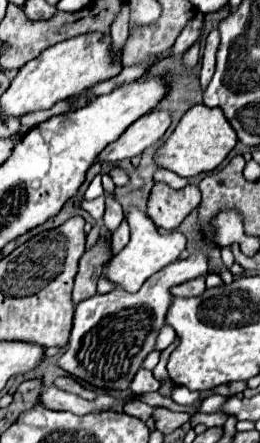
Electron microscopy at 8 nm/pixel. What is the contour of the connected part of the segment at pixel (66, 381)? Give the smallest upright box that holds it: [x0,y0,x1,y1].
[55,377,97,401]

